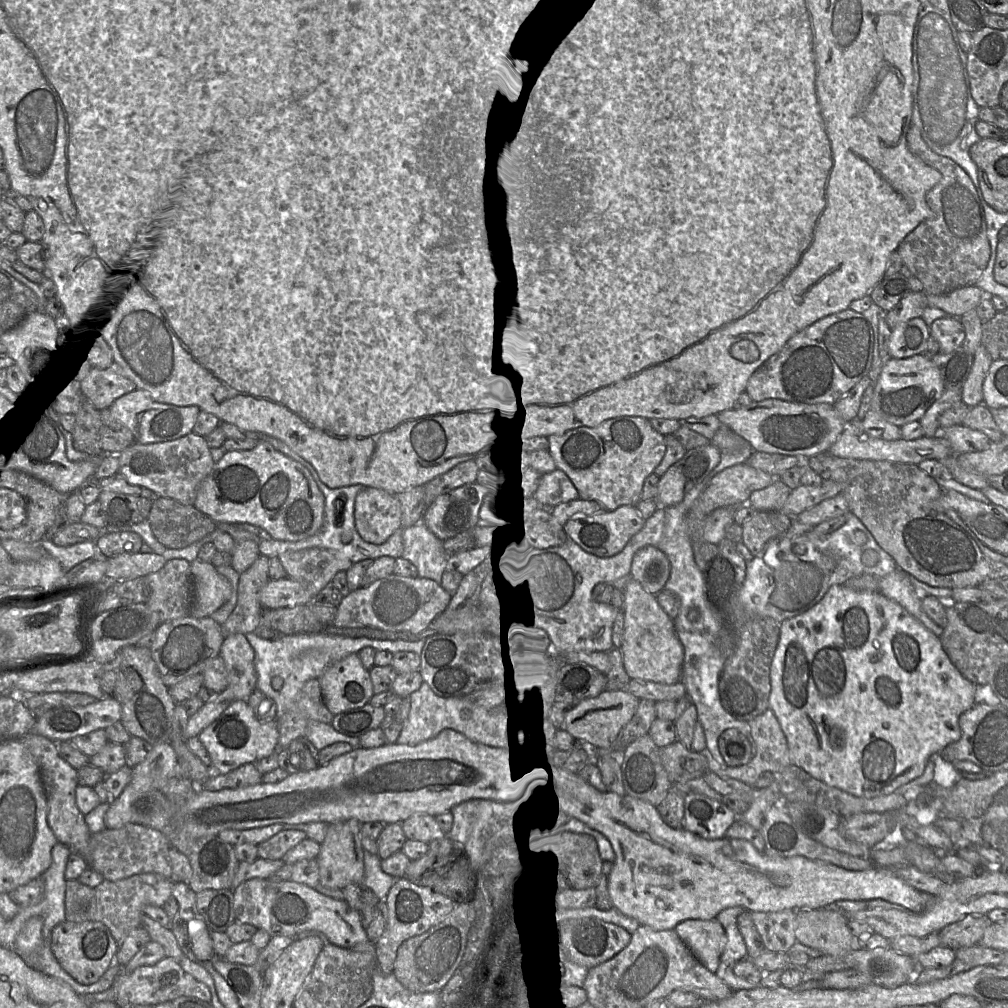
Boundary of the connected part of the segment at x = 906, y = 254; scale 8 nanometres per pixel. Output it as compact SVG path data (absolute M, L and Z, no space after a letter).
M913 123L907 140L909 151L938 170L942 178L925 197L933 218L925 219L911 231L897 252L903 264L923 284L923 292L927 295L942 295L964 286L974 286L986 269L991 253L984 210L975 186L956 162L929 148Z

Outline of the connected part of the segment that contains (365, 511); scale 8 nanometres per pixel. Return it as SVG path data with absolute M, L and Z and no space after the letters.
M364 487L356 496L355 527L359 536L373 544L384 543L401 527L402 510L396 495Z

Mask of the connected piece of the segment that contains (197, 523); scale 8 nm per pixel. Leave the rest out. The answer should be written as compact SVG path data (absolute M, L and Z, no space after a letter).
M164 497L152 501L148 522L155 538L171 549L186 548L217 528L217 523L194 505Z

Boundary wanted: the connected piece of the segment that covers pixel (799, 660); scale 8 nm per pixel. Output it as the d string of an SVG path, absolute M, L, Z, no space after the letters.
M844 584L831 586L825 596L812 608L798 616L786 619L782 623L780 623L779 641L770 666L770 683L771 690L769 695L769 708L773 711L786 738L791 763L802 768L811 776L829 786L844 790L852 795L868 799L894 793L894 791L901 785L904 785L911 780L921 776L924 772L925 765L932 754L938 754L947 745L959 740L961 737L959 717L975 704L976 692L976 685L961 675L961 673L954 666L954 664L951 662L948 655L944 651L940 639L935 636L930 630L928 630L923 624L921 624L917 619L910 615L902 606L900 606L895 601L888 599L880 592L857 591Z

